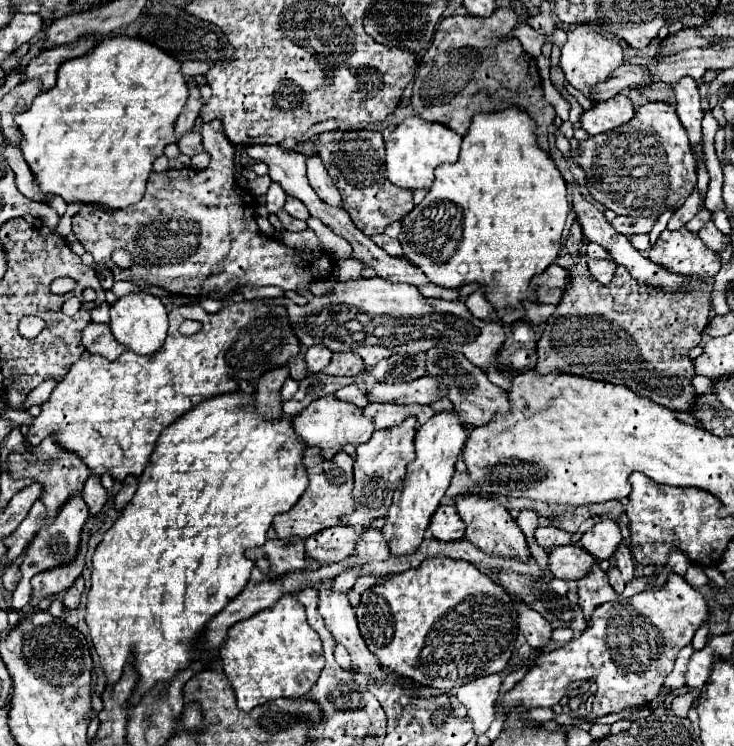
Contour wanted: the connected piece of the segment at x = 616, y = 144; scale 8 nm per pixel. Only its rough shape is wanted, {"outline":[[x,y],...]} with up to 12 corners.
{"outline":[[674,105],[580,141],[570,159],[616,215],[658,219],[696,187]]}

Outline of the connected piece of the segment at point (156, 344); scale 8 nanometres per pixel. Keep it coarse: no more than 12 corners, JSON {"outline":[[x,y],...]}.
{"outline":[[148,293],[120,297],[110,329],[126,349],[156,353],[168,311]]}

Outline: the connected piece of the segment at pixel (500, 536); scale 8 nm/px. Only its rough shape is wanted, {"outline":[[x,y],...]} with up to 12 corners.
{"outline":[[476,493],[454,499],[466,539],[518,561],[530,549],[504,505]]}

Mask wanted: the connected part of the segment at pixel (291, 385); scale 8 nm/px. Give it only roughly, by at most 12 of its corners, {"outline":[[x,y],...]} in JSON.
{"outline":[[286,379],[280,389],[280,401],[290,401],[298,383],[294,379]]}

